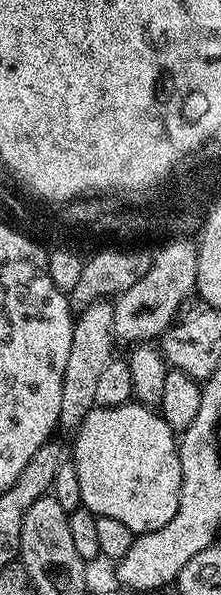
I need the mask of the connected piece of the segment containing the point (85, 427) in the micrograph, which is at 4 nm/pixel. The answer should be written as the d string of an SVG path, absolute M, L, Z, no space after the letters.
M136 400L122 406L97 406L81 421L75 431L71 461L79 476L79 502L98 519L110 518L136 536L155 532L168 524L179 508L181 491L181 452L179 438L156 409L142 406Z

